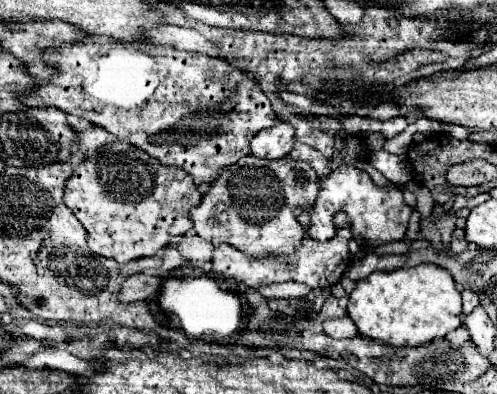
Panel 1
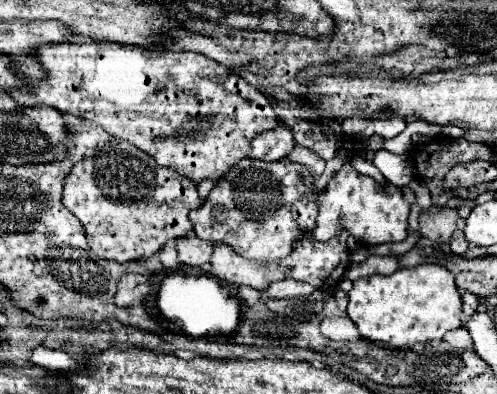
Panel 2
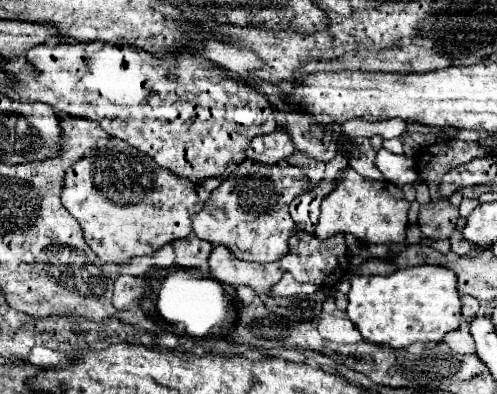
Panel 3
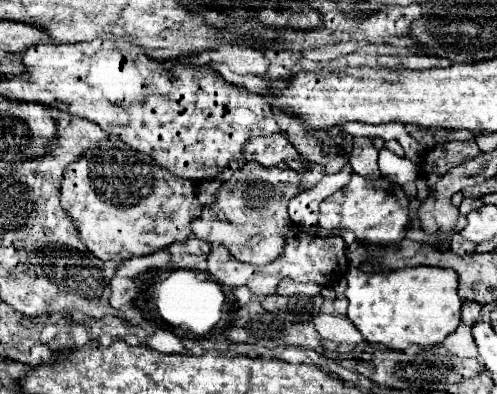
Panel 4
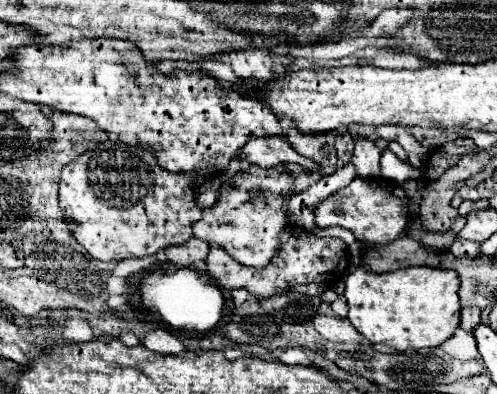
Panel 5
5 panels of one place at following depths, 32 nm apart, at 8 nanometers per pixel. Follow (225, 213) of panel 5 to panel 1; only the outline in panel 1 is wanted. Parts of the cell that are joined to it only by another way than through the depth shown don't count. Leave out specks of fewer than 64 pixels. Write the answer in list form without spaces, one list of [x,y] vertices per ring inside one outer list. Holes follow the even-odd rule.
[[[252,154],[240,158],[236,164],[226,166],[218,178],[210,184],[208,192],[202,196],[202,202],[192,208],[192,222],[194,230],[200,238],[212,244],[230,244],[250,256],[264,256],[264,254],[292,254],[300,248],[302,240],[306,238],[306,228],[298,222],[296,210],[310,210],[316,202],[320,192],[320,178],[316,170],[304,162],[294,160],[290,156],[280,160],[264,160]]]

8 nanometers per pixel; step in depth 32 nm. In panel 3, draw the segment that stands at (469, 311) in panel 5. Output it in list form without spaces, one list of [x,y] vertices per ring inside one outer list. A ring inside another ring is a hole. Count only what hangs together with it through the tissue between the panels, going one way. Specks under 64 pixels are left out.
[[[466,294],[462,296],[462,314],[466,322],[470,322],[478,314],[478,308],[480,308],[480,302],[474,296],[466,296]]]

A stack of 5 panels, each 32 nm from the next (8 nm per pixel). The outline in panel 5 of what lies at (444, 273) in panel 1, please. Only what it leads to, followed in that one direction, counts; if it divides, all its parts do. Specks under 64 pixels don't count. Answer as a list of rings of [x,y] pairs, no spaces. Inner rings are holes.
[[[352,266],[344,282],[344,296],[350,308],[348,320],[372,344],[388,344],[398,352],[408,348],[434,348],[460,326],[460,278],[454,270],[420,266],[376,276],[364,266]]]

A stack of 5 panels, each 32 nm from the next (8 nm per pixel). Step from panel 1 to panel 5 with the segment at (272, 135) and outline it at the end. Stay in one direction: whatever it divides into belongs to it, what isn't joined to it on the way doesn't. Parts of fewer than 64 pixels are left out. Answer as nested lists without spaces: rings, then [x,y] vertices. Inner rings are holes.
[[[264,136],[264,138],[252,138],[242,148],[242,160],[250,164],[260,164],[262,168],[274,168],[278,164],[308,162],[304,156],[300,156],[284,136]]]

